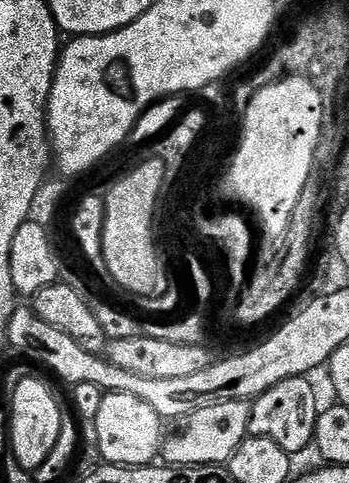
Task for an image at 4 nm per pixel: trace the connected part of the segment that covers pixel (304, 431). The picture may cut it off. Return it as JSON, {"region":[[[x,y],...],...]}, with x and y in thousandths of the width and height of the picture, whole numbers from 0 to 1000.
{"region":[[[888,781],[805,787],[782,803],[771,803],[751,820],[716,834],[711,901],[722,907],[782,911],[782,919],[817,928],[817,936],[854,944],[877,923],[888,925],[903,911],[903,880],[920,855],[914,824],[891,801]]]}

